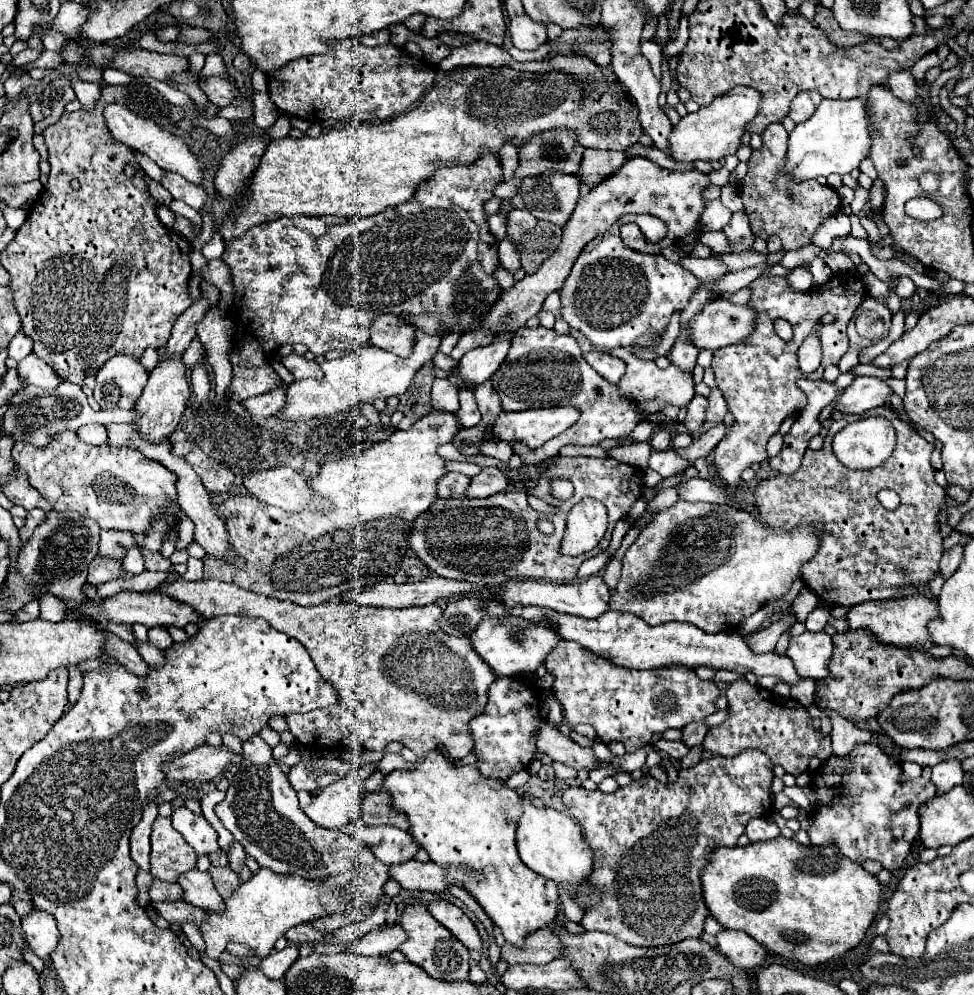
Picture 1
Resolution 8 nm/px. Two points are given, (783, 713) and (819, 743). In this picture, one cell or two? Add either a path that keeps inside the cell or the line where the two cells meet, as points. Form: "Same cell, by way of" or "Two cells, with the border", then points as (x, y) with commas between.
Same cell, by way of (795, 717)

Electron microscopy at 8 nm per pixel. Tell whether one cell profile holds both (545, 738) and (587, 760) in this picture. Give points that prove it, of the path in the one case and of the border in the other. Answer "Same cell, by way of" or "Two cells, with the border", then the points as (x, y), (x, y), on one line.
Same cell, by way of (566, 745)

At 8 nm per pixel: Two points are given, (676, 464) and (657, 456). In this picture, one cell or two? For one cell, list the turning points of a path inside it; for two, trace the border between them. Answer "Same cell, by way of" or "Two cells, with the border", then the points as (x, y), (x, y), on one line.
Same cell, by way of (667, 459)

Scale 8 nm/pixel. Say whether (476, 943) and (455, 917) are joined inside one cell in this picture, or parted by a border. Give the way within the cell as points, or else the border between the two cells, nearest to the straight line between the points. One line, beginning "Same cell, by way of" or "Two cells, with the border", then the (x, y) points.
Same cell, by way of (462, 929)

